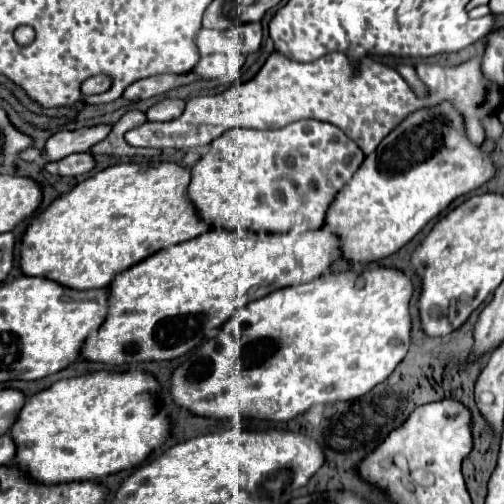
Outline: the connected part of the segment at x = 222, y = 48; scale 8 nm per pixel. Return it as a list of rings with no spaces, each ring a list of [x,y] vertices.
[[[236,22],[238,23],[239,25],[232,24],[230,28],[206,28],[202,24],[202,30],[196,36],[196,46],[200,54],[204,56],[222,52],[222,56],[226,56],[226,65],[228,64],[224,76],[204,80],[215,80],[216,83],[224,85],[231,84],[241,77],[241,68],[247,56],[260,50],[263,39],[261,22]]]

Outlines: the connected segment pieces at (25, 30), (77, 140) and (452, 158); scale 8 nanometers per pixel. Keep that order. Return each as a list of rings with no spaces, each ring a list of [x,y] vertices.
[[[20,26],[16,28],[14,32],[14,40],[20,44],[20,46],[28,46],[32,40],[34,40],[34,30],[30,26]]]
[[[98,124],[80,130],[62,130],[48,138],[46,156],[48,160],[60,160],[74,152],[88,152],[94,144],[104,140],[110,134],[110,124]]]
[[[448,100],[434,108],[420,108],[406,116],[380,144],[378,148],[364,158],[358,172],[352,176],[350,184],[338,192],[330,212],[326,216],[326,228],[342,236],[342,254],[354,262],[372,262],[382,260],[398,252],[408,244],[430,220],[444,212],[450,202],[458,196],[464,196],[484,182],[492,180],[496,174],[496,164],[490,152],[484,152],[482,146],[466,138],[464,116]]]

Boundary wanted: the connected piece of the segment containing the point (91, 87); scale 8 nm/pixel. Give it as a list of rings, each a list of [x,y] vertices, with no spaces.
[[[94,76],[82,82],[80,92],[82,94],[102,94],[106,88],[110,88],[110,78],[106,76]]]

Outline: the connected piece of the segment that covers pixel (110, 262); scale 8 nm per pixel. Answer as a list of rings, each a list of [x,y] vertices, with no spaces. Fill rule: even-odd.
[[[176,162],[148,168],[116,164],[96,172],[30,222],[20,246],[22,272],[46,276],[70,288],[104,288],[118,272],[210,228],[188,200],[188,184],[190,170]]]

